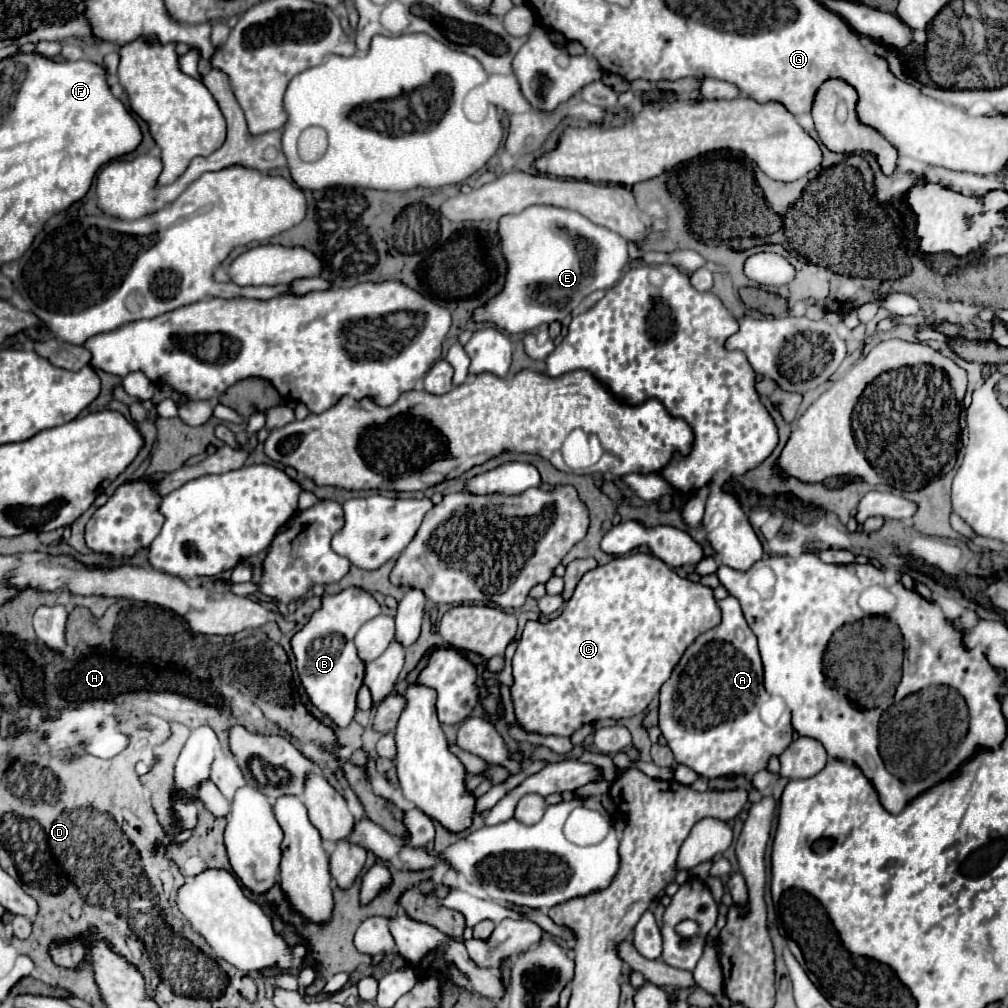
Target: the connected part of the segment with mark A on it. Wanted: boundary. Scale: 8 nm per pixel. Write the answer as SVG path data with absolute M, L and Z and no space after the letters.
M735 597L717 601L721 623L701 633L683 653L659 695L659 729L677 763L691 767L699 777L723 775L751 777L767 767L769 757L783 753L791 743L791 715L785 713L775 727L761 721L757 703L769 699L763 687L763 665L757 637L749 629Z

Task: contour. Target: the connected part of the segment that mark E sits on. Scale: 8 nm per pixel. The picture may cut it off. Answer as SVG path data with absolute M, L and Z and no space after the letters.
M531 205L523 209L517 215L505 215L499 219L499 235L501 235L501 249L503 255L509 261L507 281L503 291L491 299L485 307L475 311L475 321L491 321L499 329L505 329L509 333L523 333L539 327L541 323L553 323L563 321L585 295L597 289L609 289L619 281L623 267L629 261L627 255L627 241L601 227L591 223L581 213L561 209L561 207L549 207L549 205Z

